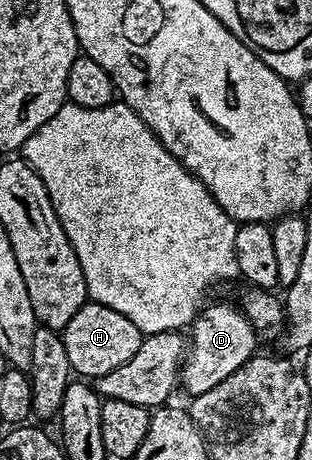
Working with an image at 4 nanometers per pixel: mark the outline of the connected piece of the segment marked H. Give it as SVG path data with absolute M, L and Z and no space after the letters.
M89 300L70 319L70 323L62 330L67 358L72 364L73 374L84 379L95 379L110 375L114 367L122 367L122 363L130 363L134 355L138 355L138 347L142 347L145 334L140 332L126 315L118 315L110 307Z

